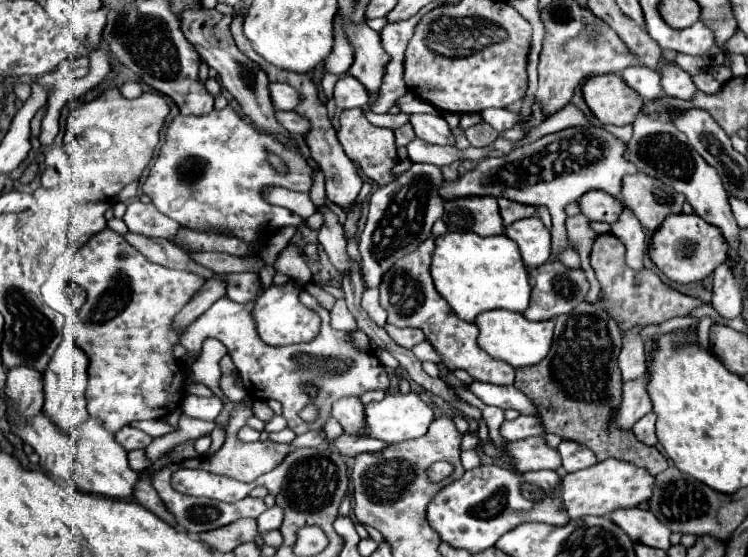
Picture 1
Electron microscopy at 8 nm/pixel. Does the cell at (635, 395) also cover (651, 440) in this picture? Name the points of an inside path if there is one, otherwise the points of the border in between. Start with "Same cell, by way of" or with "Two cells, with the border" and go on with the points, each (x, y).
Two cells, with the border (632, 429), (633, 426), (641, 418), (643, 418), (643, 416), (645, 416), (645, 414), (648, 414), (652, 411)

